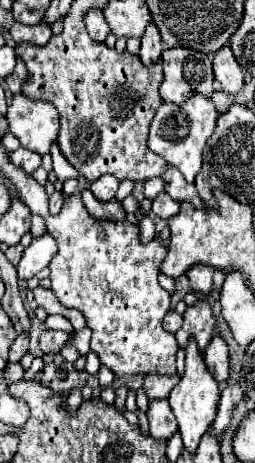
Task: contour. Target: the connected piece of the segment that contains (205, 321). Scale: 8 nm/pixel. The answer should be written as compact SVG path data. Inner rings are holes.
M197 301L197 305L187 307L187 311L183 315L183 325L175 333L175 337L177 337L177 343L181 349L185 349L189 337L193 337L199 345L199 351L203 351L209 345L209 341L215 337L215 329L217 329L217 323L215 323L209 303Z

